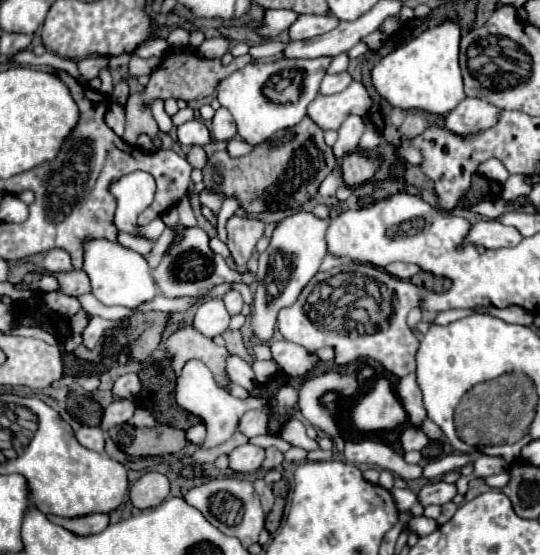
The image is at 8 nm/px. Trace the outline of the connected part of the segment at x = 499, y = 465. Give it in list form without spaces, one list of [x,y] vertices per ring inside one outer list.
[[[481,455],[473,465],[475,465],[475,471],[473,473],[479,475],[479,477],[497,475],[497,473],[509,469],[509,465],[501,457],[487,457],[487,455]]]

